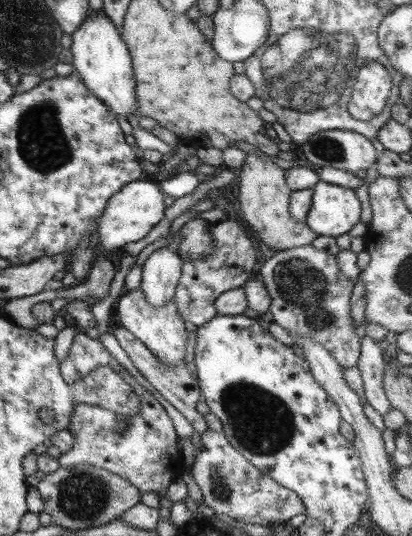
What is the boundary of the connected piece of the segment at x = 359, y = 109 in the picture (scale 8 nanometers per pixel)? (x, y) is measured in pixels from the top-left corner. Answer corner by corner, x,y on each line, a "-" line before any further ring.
373,61
359,69
353,88
347,105
349,114
356,120
368,122
384,112
392,78
383,65

